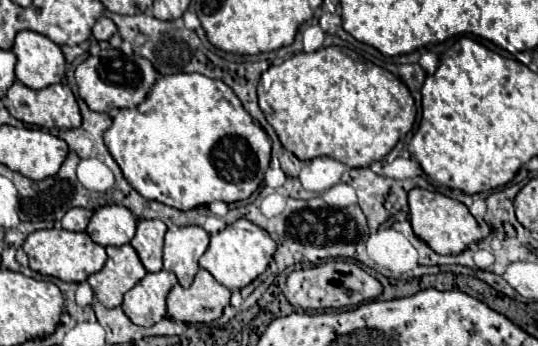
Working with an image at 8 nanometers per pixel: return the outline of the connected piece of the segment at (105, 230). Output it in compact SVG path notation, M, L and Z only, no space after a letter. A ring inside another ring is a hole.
M107 204L93 212L87 234L101 246L123 246L135 236L137 216L119 204Z

